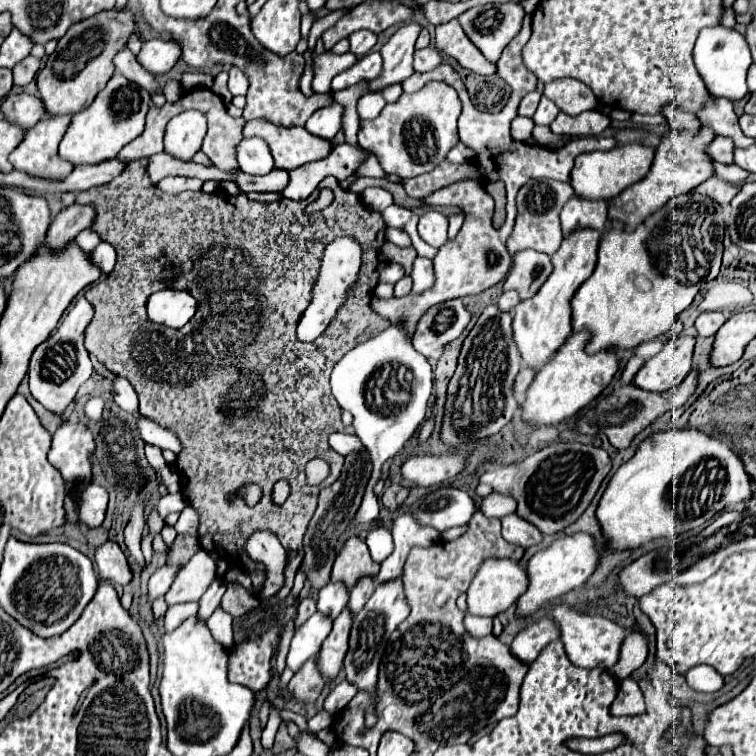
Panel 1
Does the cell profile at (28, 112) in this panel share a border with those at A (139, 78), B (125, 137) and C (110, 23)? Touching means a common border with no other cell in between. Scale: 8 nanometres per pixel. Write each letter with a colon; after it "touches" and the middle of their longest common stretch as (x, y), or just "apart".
A: apart
B: apart
C: touches (42, 103)

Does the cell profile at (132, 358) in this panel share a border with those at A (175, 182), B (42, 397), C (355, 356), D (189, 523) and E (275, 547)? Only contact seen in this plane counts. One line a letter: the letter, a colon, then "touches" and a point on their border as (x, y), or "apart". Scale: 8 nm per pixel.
A: touches (176, 193)
B: touches (87, 324)
C: touches (340, 360)
D: touches (198, 517)
E: touches (264, 565)

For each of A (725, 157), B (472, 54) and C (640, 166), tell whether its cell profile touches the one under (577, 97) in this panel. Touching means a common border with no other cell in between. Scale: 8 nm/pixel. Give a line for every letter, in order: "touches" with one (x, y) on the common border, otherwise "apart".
A: apart
B: apart
C: apart

